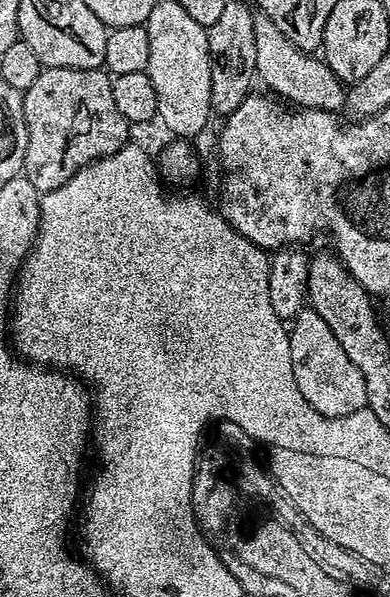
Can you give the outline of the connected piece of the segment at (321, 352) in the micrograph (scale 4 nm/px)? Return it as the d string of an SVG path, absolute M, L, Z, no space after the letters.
M312 308L302 309L293 318L288 333L290 335L290 355L292 356L292 376L296 376L296 388L300 388L300 396L304 396L304 400L308 400L308 404L312 404L312 408L316 408L316 412L329 418L339 418L348 416L357 410L367 409L364 376L360 376L360 368L356 368L356 364L352 364L352 360L348 360L348 352L344 352L344 348L340 348L340 340L336 340L336 336L332 336L332 328L328 328L328 324L324 324L324 320L316 311Z

